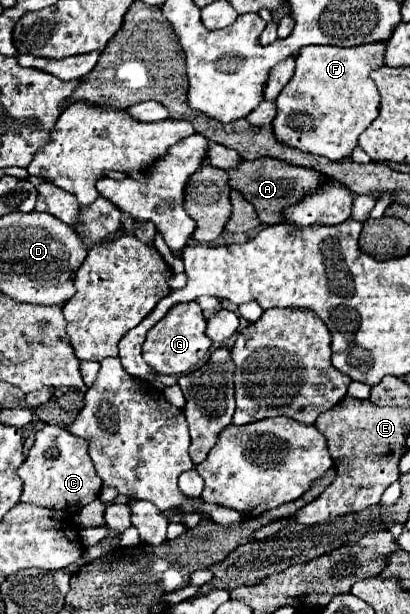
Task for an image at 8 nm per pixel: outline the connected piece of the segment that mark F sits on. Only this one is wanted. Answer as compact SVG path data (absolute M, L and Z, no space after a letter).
M386 42L356 48L304 46L296 58L292 80L276 98L278 114L272 122L276 140L332 162L350 158L352 150L358 146L358 136L380 110L380 94L368 74L384 64L384 50Z

